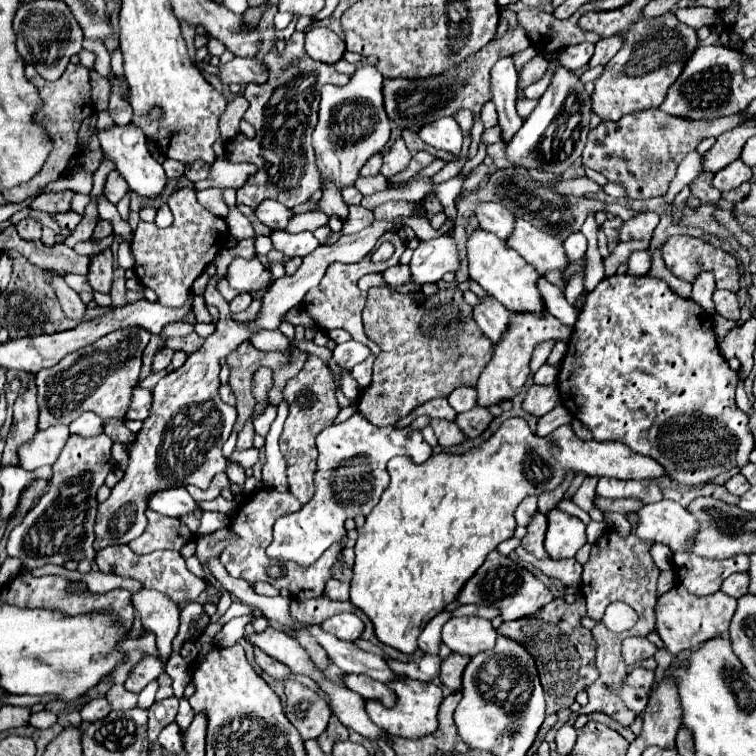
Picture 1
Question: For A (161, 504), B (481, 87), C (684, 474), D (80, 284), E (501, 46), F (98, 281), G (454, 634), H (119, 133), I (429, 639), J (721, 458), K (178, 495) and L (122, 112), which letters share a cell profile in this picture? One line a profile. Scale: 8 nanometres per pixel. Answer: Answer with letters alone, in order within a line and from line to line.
A K
B E
C J
D
F
G
H
I
L

